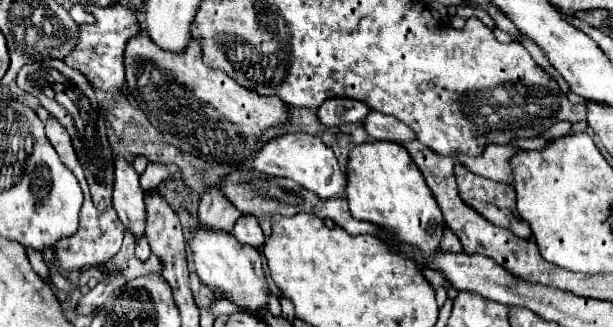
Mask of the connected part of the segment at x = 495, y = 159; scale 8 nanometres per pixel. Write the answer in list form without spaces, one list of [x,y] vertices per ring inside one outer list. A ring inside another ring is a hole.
[[[488,143],[480,157],[458,157],[458,163],[462,163],[468,171],[480,177],[502,181],[502,183],[512,183],[512,171],[510,171],[508,159],[514,153],[516,153],[514,147]]]

